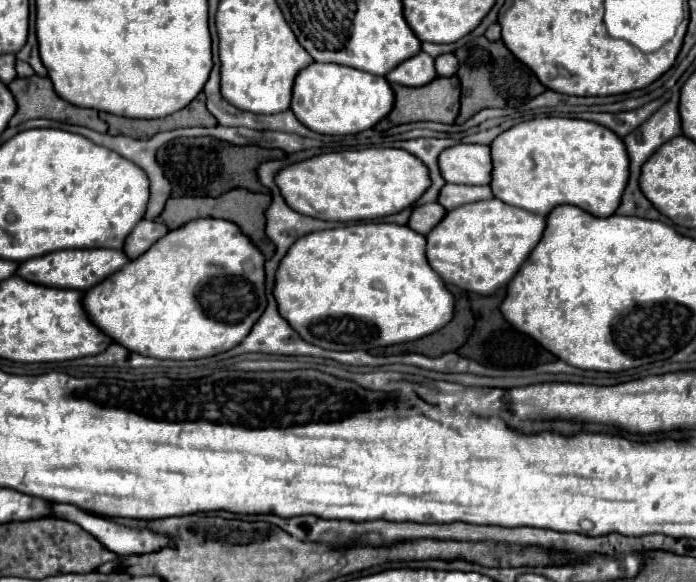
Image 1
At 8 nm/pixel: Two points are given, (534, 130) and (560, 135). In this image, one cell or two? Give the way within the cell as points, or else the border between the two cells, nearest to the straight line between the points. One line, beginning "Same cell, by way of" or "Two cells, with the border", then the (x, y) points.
Same cell, by way of (538, 140)

